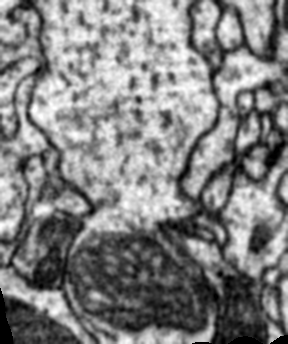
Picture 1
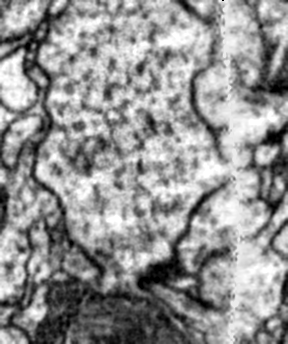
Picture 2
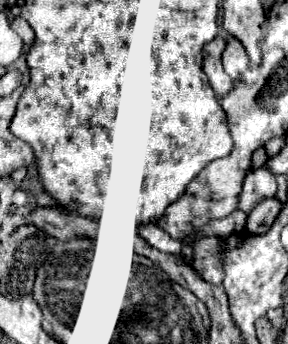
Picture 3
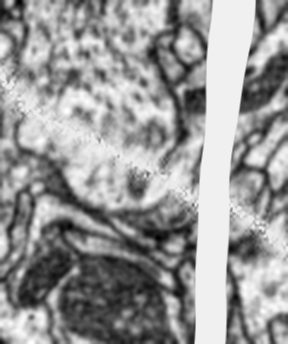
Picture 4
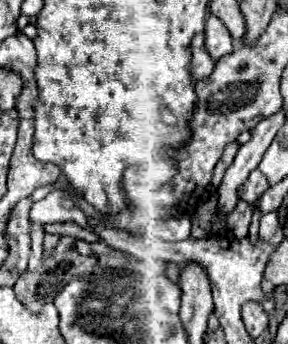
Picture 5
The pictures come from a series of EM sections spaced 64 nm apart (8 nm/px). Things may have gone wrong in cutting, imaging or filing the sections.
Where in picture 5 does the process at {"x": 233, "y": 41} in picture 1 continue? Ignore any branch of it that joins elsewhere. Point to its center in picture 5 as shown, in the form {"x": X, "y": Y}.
{"x": 219, "y": 43}

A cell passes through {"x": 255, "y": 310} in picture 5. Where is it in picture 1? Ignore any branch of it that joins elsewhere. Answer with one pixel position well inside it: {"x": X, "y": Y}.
{"x": 270, "y": 303}

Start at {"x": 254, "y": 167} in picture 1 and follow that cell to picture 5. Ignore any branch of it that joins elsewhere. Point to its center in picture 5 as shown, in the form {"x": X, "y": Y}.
{"x": 238, "y": 225}

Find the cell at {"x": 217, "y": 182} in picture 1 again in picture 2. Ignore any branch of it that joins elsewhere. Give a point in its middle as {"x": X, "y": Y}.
{"x": 213, "y": 279}

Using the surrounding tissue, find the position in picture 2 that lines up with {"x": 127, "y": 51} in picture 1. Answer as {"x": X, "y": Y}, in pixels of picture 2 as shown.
{"x": 132, "y": 113}

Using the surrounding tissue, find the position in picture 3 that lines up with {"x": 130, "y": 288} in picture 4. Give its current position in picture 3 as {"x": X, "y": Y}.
{"x": 149, "y": 289}

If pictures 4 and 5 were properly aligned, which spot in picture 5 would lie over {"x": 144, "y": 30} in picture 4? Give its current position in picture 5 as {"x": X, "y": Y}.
{"x": 183, "y": 29}

